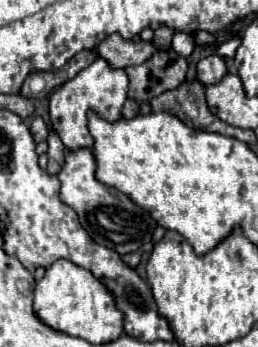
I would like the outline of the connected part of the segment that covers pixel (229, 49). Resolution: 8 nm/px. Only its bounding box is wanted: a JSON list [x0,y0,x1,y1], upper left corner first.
[216,37,240,57]

